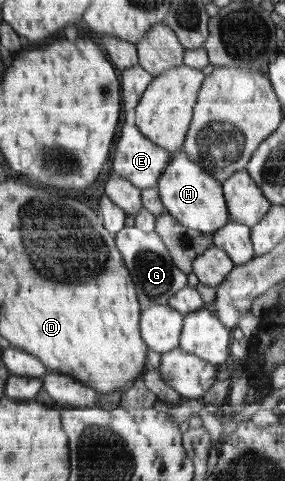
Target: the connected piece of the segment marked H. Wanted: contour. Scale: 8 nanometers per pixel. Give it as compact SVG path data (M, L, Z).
M184 149L171 153L171 162L159 178L159 191L167 212L187 228L201 229L212 235L229 224L230 214L224 184L213 178L203 166L193 162Z

